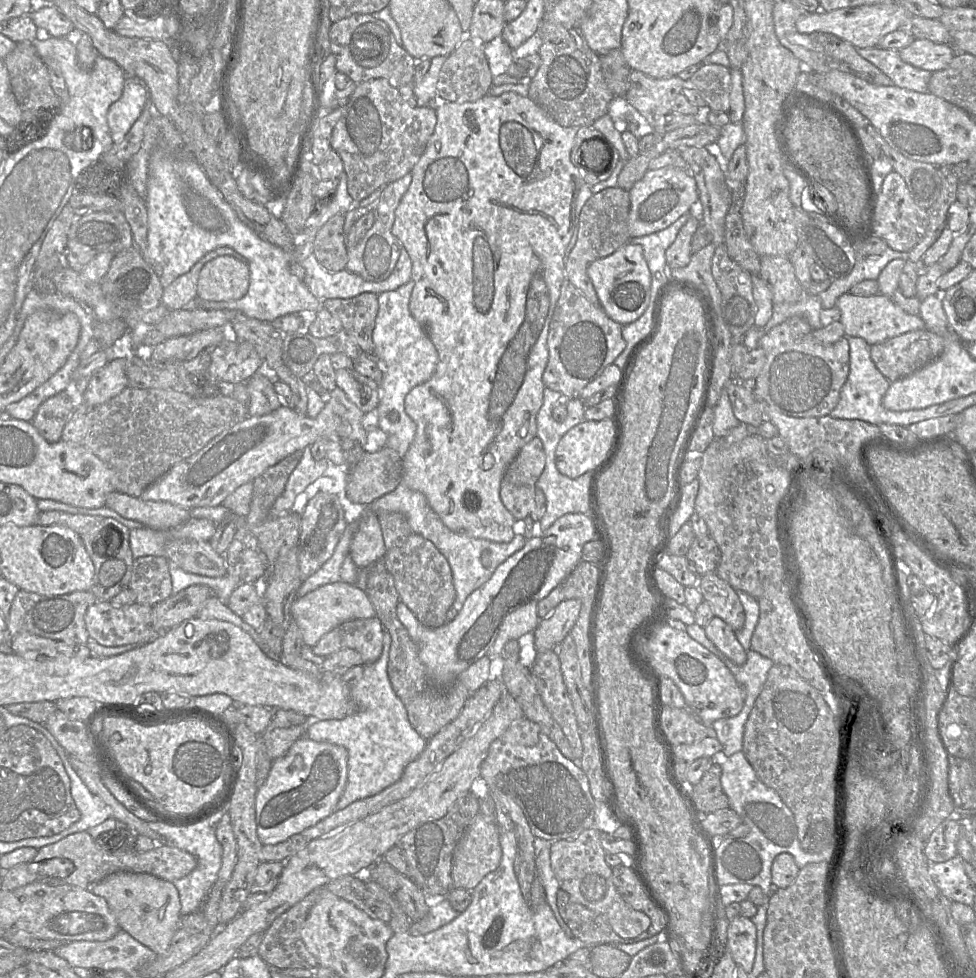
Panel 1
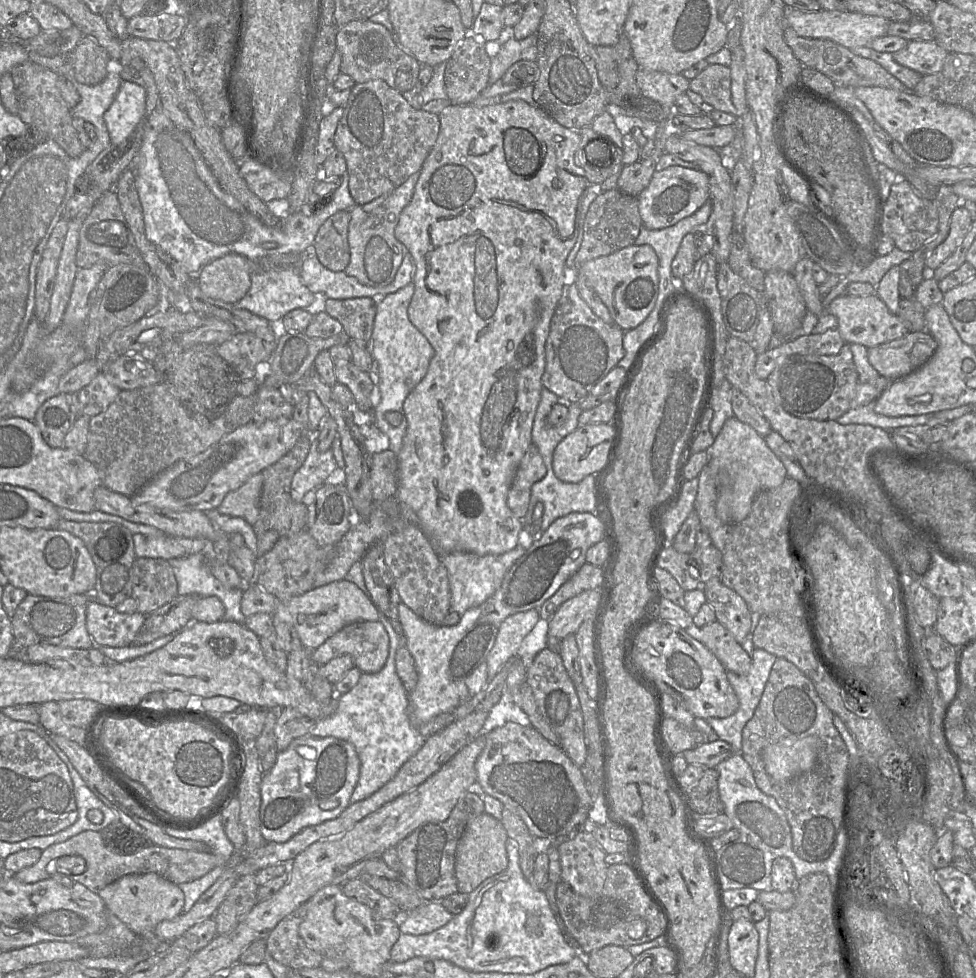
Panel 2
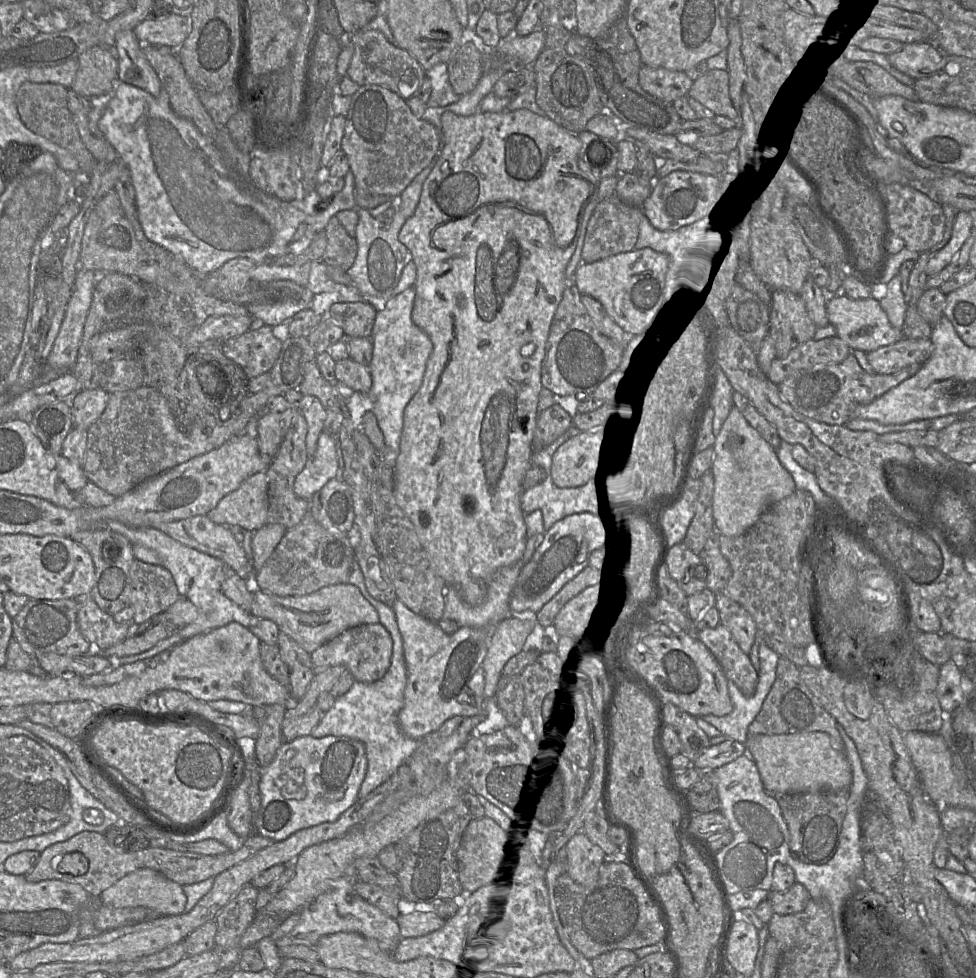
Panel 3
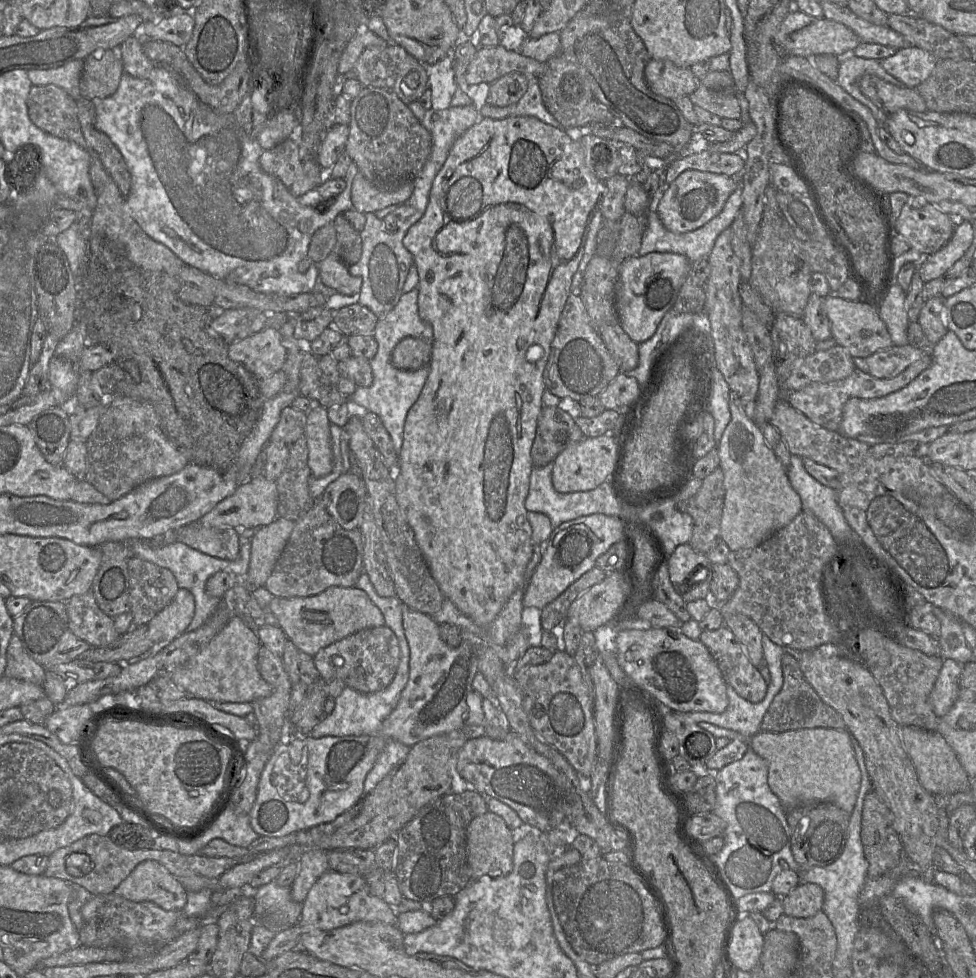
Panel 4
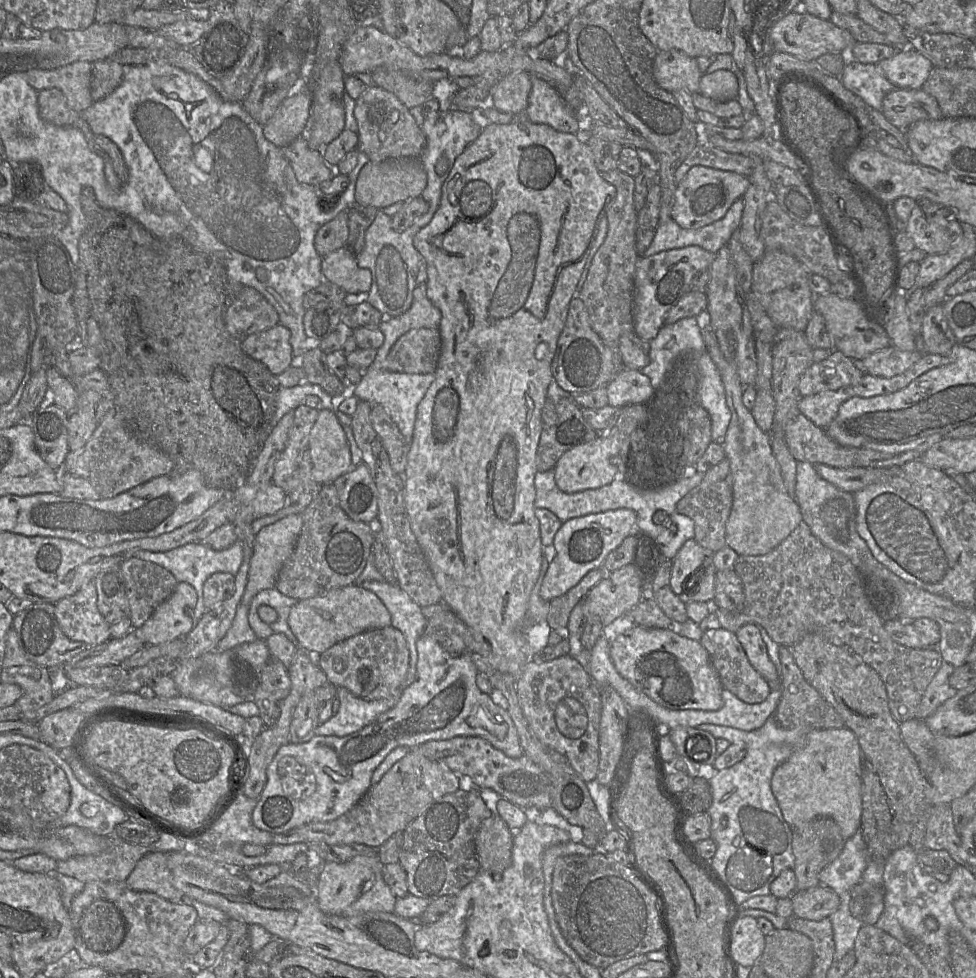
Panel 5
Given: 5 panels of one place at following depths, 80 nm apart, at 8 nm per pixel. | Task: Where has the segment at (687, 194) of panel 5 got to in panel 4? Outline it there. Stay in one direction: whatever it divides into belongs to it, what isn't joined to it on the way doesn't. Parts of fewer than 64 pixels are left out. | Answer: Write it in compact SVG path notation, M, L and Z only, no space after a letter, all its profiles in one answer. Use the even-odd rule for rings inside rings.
M686 170L664 188L656 212L664 227L669 231L674 233L693 231L720 213L726 200L738 185L738 177Z

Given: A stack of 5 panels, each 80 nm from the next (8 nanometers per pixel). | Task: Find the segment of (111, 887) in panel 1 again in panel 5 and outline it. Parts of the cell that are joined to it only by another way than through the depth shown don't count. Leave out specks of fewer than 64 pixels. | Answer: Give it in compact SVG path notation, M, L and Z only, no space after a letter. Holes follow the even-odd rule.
M153 852L144 856L137 862L125 883L131 890L151 892L172 903L186 900L183 893L172 884L165 853Z

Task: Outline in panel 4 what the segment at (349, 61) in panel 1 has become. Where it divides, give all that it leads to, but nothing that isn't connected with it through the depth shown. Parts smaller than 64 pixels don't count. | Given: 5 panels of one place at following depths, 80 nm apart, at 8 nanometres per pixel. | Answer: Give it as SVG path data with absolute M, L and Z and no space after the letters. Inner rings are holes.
M397 44L367 47L357 60L353 71L363 87L384 88L392 91L406 105L418 101L429 87L426 66Z

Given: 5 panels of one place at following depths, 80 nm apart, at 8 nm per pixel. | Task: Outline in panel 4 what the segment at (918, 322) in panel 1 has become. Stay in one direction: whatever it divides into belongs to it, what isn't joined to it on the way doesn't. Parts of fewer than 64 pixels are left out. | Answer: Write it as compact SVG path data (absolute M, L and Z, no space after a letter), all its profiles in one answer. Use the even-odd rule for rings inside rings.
M829 294L824 297L824 307L831 326L831 334L836 344L848 350L852 357L867 358L868 356L893 346L892 339L878 310L857 301L843 299Z

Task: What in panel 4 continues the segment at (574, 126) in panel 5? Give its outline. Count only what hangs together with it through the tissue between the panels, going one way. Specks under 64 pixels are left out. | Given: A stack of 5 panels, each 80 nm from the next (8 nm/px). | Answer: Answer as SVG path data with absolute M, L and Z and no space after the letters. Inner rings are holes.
M528 76L528 79L529 84L526 93L518 102L507 106L507 109L509 109L509 115L507 117L535 117L553 127L561 128L558 121L548 112L543 104L538 77Z

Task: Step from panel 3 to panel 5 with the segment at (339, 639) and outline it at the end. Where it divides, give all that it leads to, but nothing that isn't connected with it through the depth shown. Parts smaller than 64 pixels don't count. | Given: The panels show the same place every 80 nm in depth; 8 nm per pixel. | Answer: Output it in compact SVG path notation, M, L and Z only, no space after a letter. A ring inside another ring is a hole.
M391 626L366 630L324 651L319 656L318 667L328 682L343 687L358 698L367 701L392 696L406 677L409 650L403 634Z

